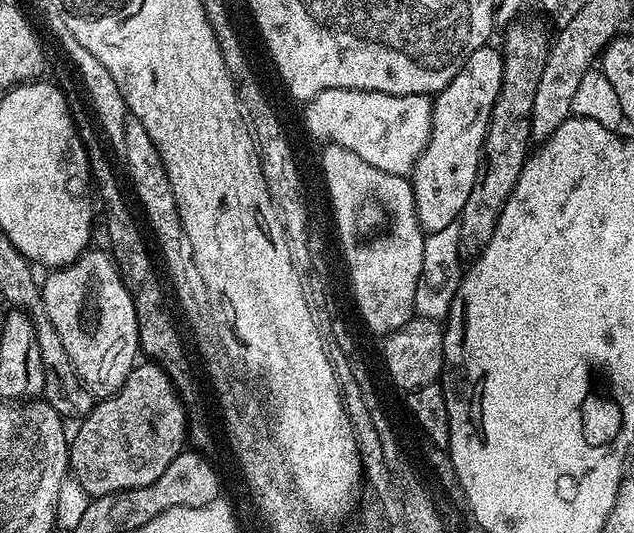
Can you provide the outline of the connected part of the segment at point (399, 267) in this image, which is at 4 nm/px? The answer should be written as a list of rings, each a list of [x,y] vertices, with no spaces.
[[[326,143],[322,148],[325,149],[319,152],[321,174],[325,188],[333,188],[334,218],[338,223],[337,236],[341,240],[339,252],[345,255],[343,264],[350,269],[353,295],[357,308],[360,308],[360,316],[374,333],[390,333],[393,336],[397,332],[397,324],[401,324],[405,316],[413,320],[411,297],[415,295],[415,266],[426,238],[414,213],[412,185],[406,177],[387,174],[379,170],[379,166],[363,162],[359,154],[351,154],[351,150],[343,146]]]

